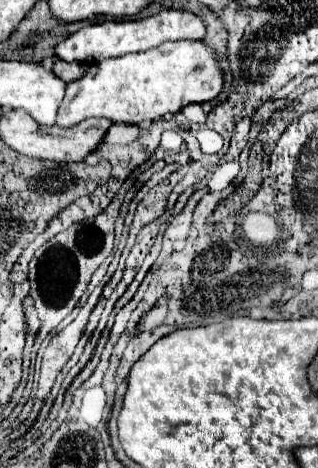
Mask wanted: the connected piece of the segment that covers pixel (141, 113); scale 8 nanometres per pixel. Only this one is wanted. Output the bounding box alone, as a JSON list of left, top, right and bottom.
[57,40,225,128]

